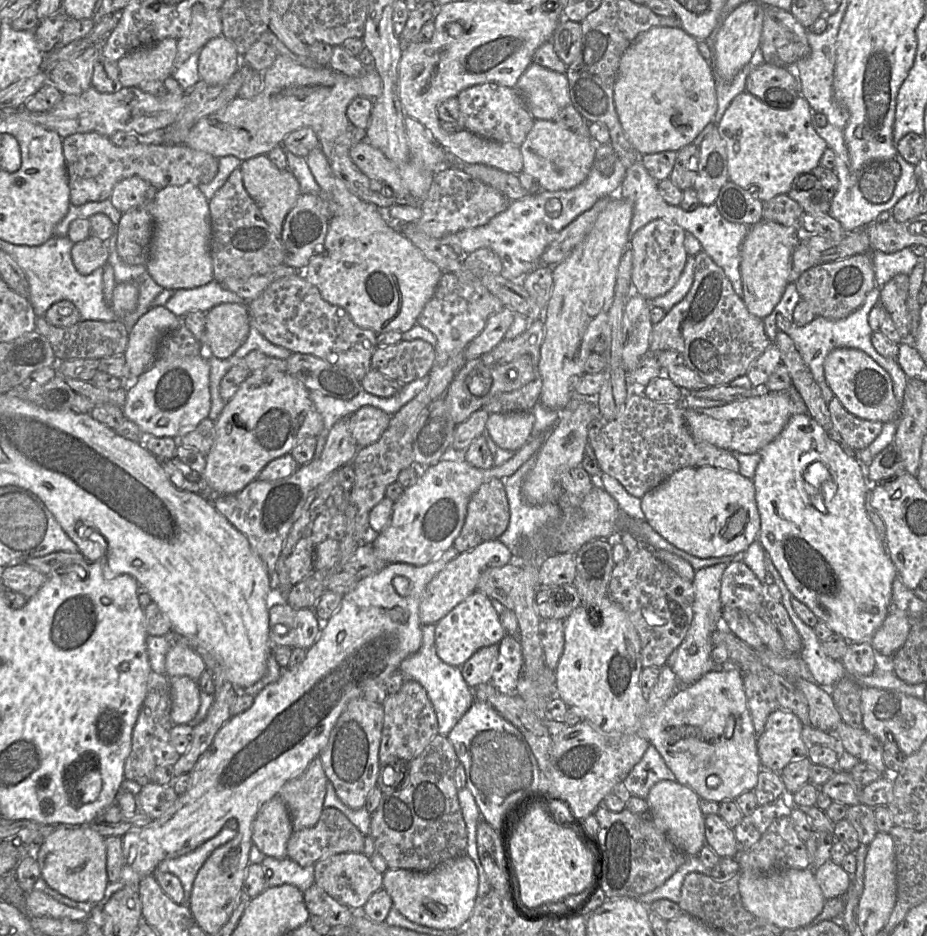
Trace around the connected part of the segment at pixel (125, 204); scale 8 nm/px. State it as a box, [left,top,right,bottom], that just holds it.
[109,176,157,214]

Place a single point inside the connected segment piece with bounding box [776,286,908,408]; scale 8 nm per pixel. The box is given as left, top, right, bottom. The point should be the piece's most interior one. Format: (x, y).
(815, 340)

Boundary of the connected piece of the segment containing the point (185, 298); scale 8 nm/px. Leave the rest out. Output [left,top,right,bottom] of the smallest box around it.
[164,281,247,318]

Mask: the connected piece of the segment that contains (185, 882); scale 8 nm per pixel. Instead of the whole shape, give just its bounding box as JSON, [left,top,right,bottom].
[158,826,237,905]

